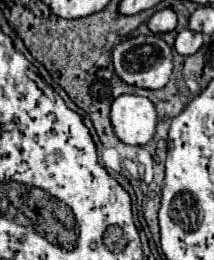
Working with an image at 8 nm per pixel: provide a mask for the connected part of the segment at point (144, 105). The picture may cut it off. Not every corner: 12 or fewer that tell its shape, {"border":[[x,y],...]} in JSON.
{"border":[[120,95],[110,109],[114,135],[142,147],[156,131],[152,101]]}

